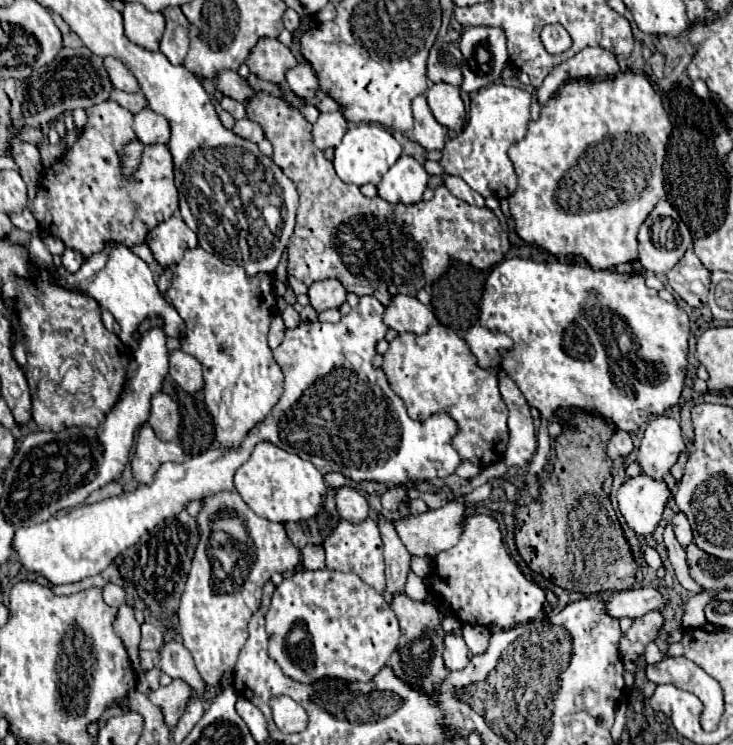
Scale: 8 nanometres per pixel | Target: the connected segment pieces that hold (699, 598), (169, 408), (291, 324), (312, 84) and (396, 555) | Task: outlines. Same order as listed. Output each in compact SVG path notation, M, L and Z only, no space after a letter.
M700 592L694 594L686 606L684 606L684 628L700 628L706 624L706 620L702 620L702 610L710 600L710 592Z
M158 392L152 396L152 412L148 424L160 436L160 440L176 440L180 428L180 410L170 394Z
M288 305L282 313L282 318L287 329L294 329L301 321L299 313L293 305Z
M308 62L298 64L296 68L288 70L286 78L288 78L288 84L296 96L300 96L300 98L314 98L316 96L318 78L316 78L314 68Z
M384 514L378 516L378 528L384 542L384 560L386 560L386 594L394 596L396 592L404 590L406 576L410 572L410 552L402 544L394 522L388 520Z

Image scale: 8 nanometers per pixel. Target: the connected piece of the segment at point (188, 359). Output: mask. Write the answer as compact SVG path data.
M182 350L170 354L170 376L188 394L196 394L204 388L200 362Z

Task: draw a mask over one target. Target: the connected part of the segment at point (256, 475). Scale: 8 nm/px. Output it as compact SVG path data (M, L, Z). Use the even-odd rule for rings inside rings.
M256 444L252 456L238 468L234 486L242 500L262 518L270 522L300 522L316 516L326 498L324 476L314 468L312 462L302 460L296 454L288 454L274 444Z

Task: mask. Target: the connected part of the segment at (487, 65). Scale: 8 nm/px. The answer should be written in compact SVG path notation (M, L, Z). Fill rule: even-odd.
M468 26L462 30L460 50L464 54L462 64L462 90L474 92L500 78L506 62L506 34L494 26Z

